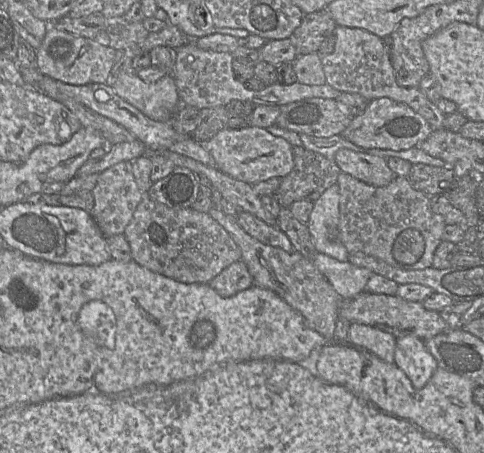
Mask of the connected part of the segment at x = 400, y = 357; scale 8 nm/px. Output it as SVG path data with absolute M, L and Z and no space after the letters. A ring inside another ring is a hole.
M416 336L396 338L395 364L410 379L415 389L422 389L438 368L424 340Z

